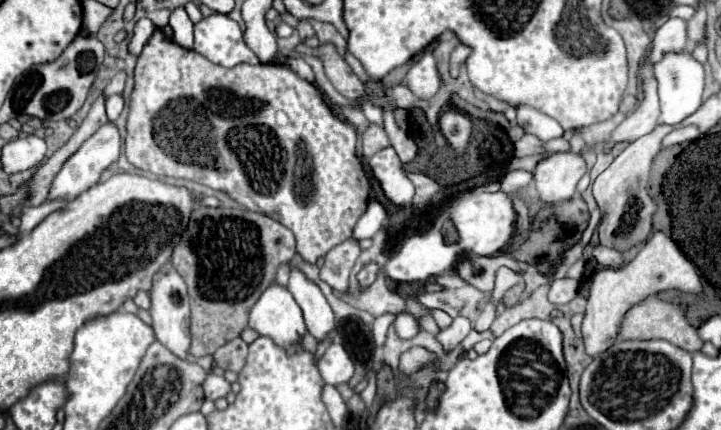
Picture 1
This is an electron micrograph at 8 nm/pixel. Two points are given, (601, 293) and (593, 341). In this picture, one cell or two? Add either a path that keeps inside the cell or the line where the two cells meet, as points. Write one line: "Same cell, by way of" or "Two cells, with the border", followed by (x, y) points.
Same cell, by way of (601, 317)

